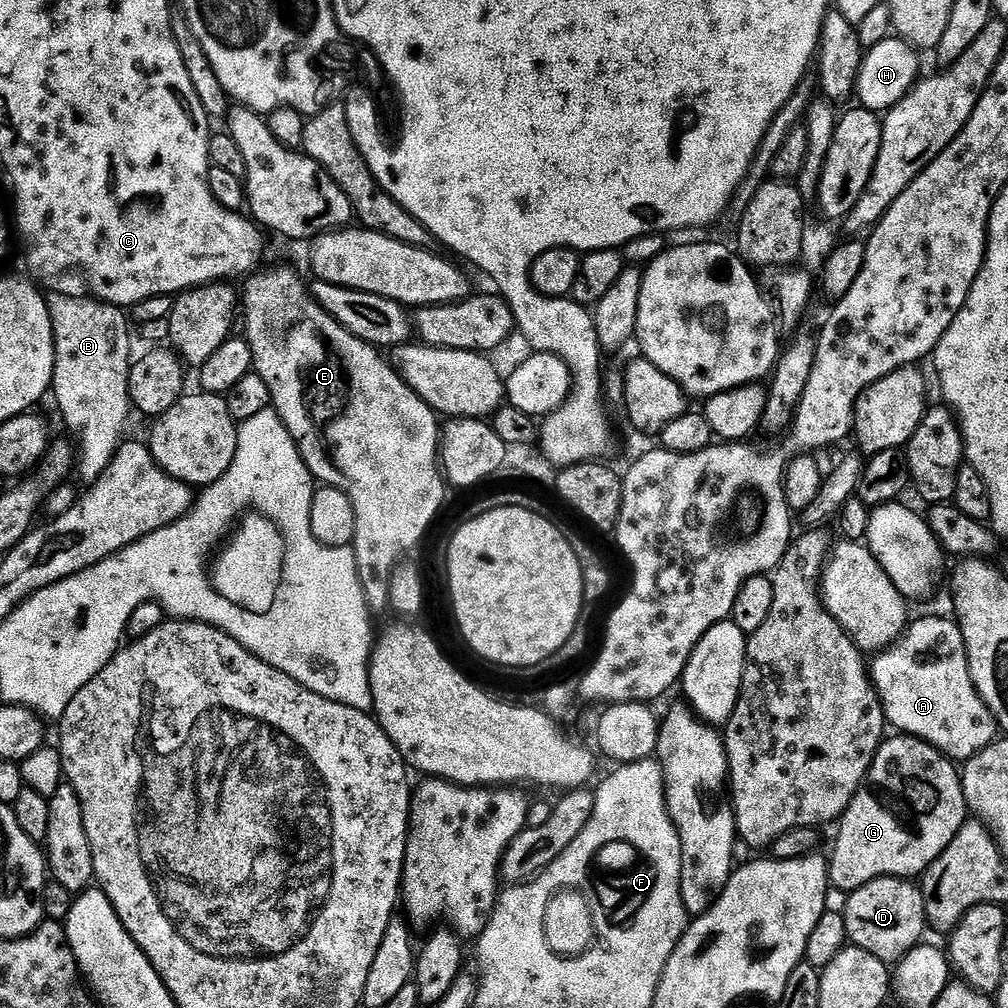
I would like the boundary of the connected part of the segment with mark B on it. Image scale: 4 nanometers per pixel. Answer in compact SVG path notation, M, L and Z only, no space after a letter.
M56 292L53 296L47 297L48 301L48 313L50 314L50 322L52 323L52 337L54 338L54 350L56 351L56 361L54 362L54 374L52 375L52 386L50 389L51 395L56 395L56 404L60 407L60 416L68 423L68 428L72 432L77 432L80 435L80 444L78 440L78 476L80 476L85 482L91 482L97 480L100 475L106 470L106 466L110 466L110 462L114 458L117 448L122 443L122 437L125 435L124 423L128 420L128 412L130 413L130 403L128 395L128 373L130 367L130 361L133 359L132 354L132 340L128 337L128 324L130 320L127 315L124 316L119 307L115 304L105 304L102 300L95 298L89 298L84 296L67 296L64 292Z

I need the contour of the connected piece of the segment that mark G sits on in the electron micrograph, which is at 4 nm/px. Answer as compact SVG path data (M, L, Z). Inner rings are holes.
M892 734L876 751L867 778L867 783L872 784L872 792L867 792L867 787L861 786L838 821L840 829L836 832L836 845L828 860L831 887L851 894L879 876L919 877L920 860L916 860L916 864L896 864L896 852L904 856L904 852L908 852L904 844L908 844L908 840L916 840L916 848L912 848L916 856L928 856L928 852L937 852L940 856L942 850L954 842L954 834L958 834L958 829L952 820L956 820L960 812L969 815L967 804L960 808L960 795L964 793L964 788L962 785L956 788L960 772L952 776L952 772L948 772L948 768L944 768L944 764L940 764L932 752L928 752L928 756L920 752L920 756L912 760L912 776L916 776L916 788L920 788L920 784L924 784L924 788L920 788L920 796L916 796L920 804L916 804L916 820L912 820L912 832L896 836L900 820L896 820L896 808L892 808L892 804L896 804L896 800L892 800L892 796L896 796L896 772L892 772L892 764L896 764L896 760L892 760L892 744L916 744L918 740L916 736Z

